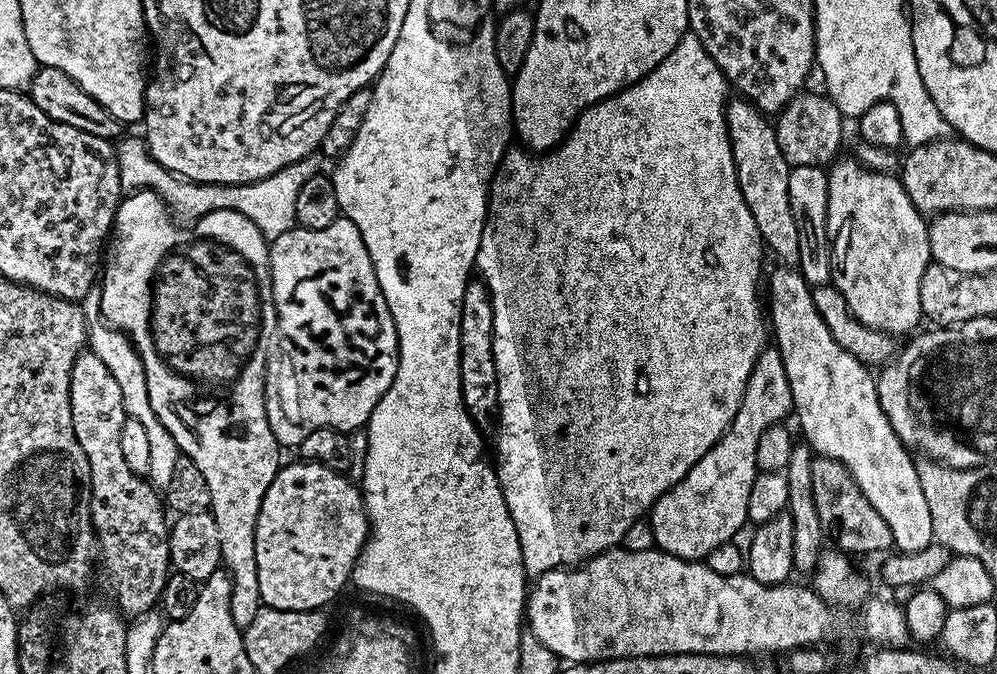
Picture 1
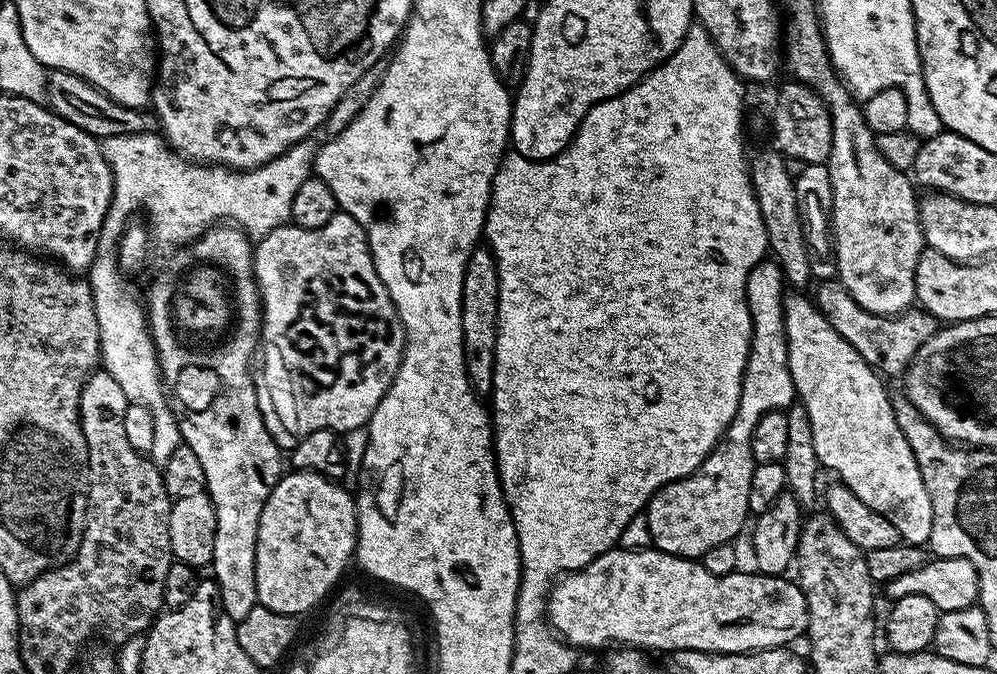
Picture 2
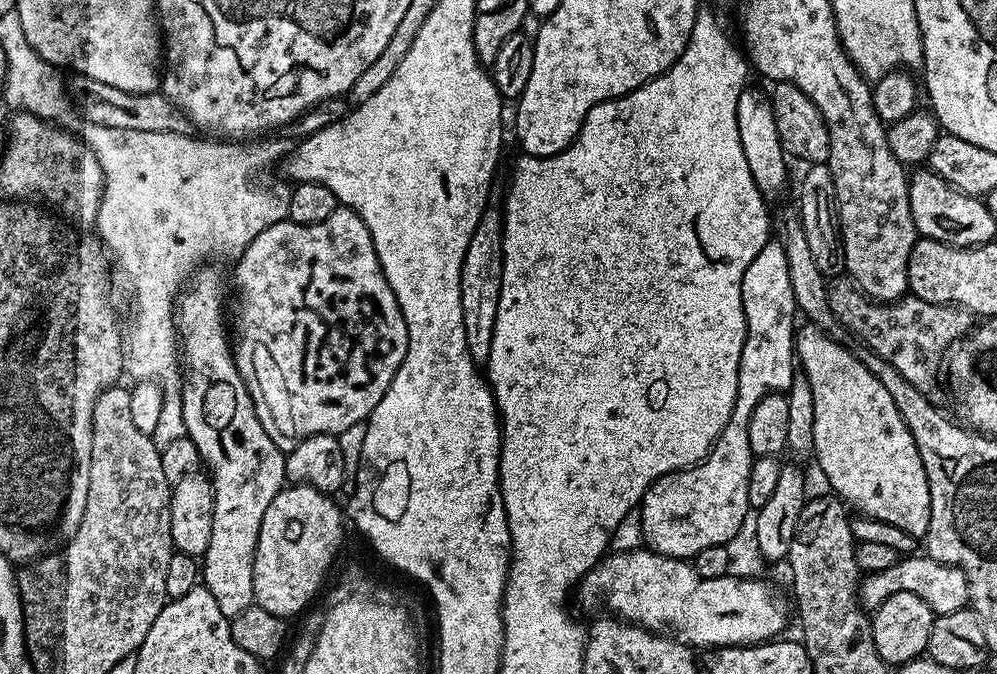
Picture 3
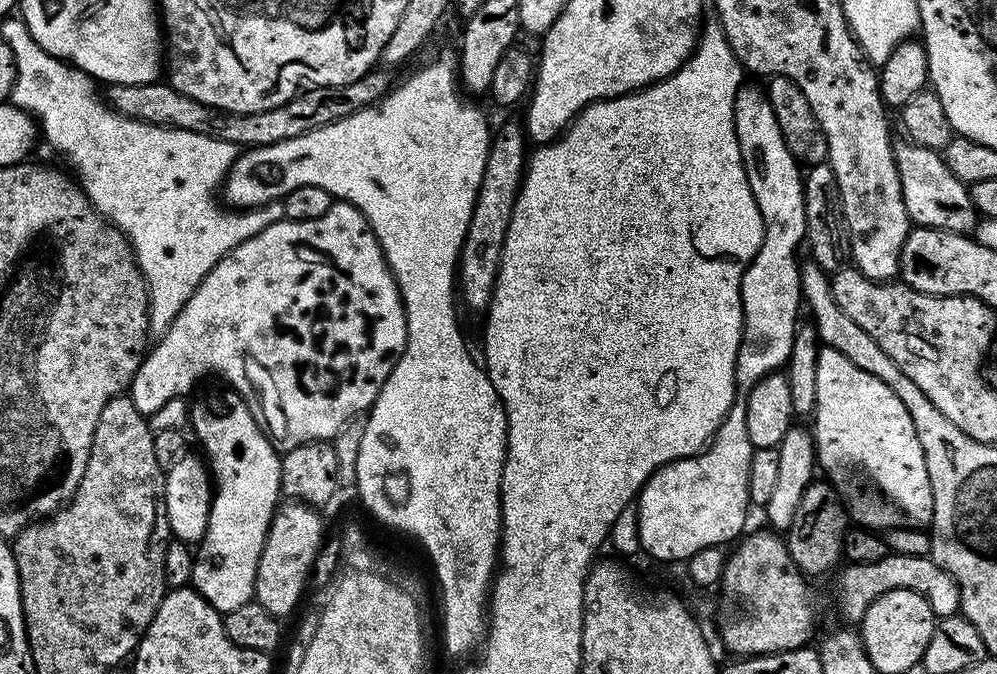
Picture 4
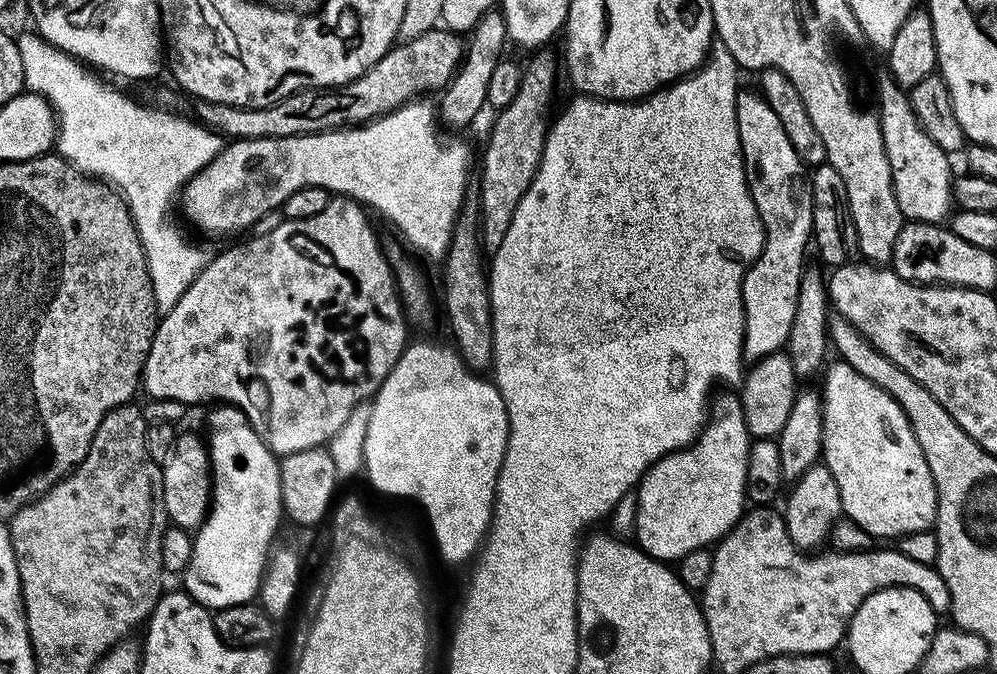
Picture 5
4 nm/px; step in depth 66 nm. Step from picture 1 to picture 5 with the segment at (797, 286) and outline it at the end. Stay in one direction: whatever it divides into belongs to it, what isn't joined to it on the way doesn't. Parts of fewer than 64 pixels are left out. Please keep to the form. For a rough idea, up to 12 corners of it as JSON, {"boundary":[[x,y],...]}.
{"boundary":[[829,363],[822,462],[873,538],[927,532],[936,487],[898,402]]}

